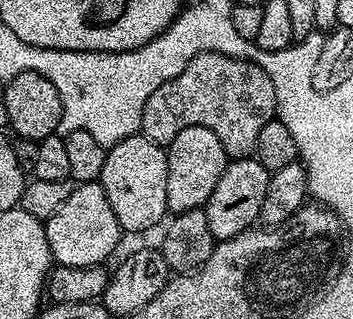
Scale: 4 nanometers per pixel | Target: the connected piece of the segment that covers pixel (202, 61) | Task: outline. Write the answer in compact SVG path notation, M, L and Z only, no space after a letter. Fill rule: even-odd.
M200 52L178 76L166 80L166 84L146 100L140 130L150 141L167 147L182 128L210 128L210 132L222 140L229 159L235 160L247 158L255 151L262 127L275 118L274 84L270 84L270 76L266 76L263 68L245 58Z

